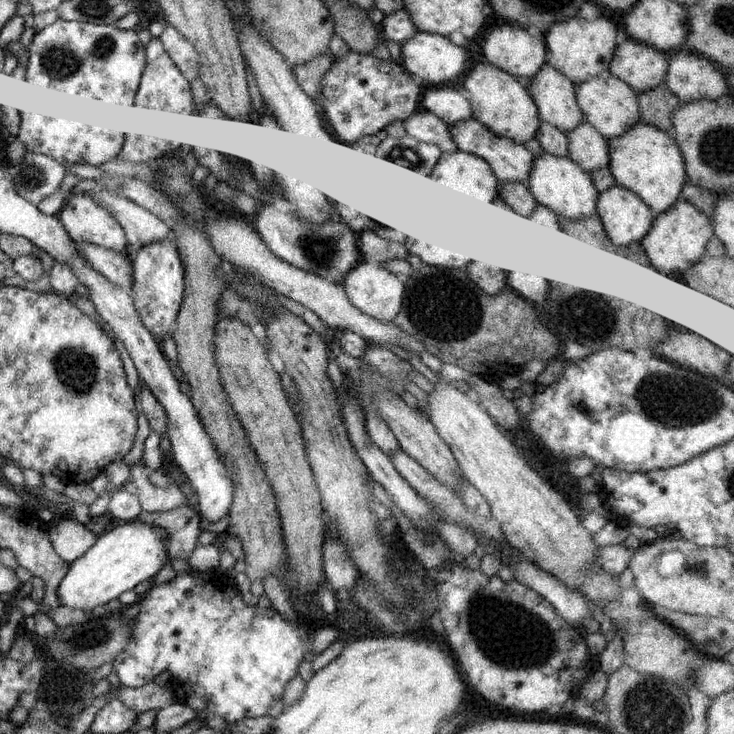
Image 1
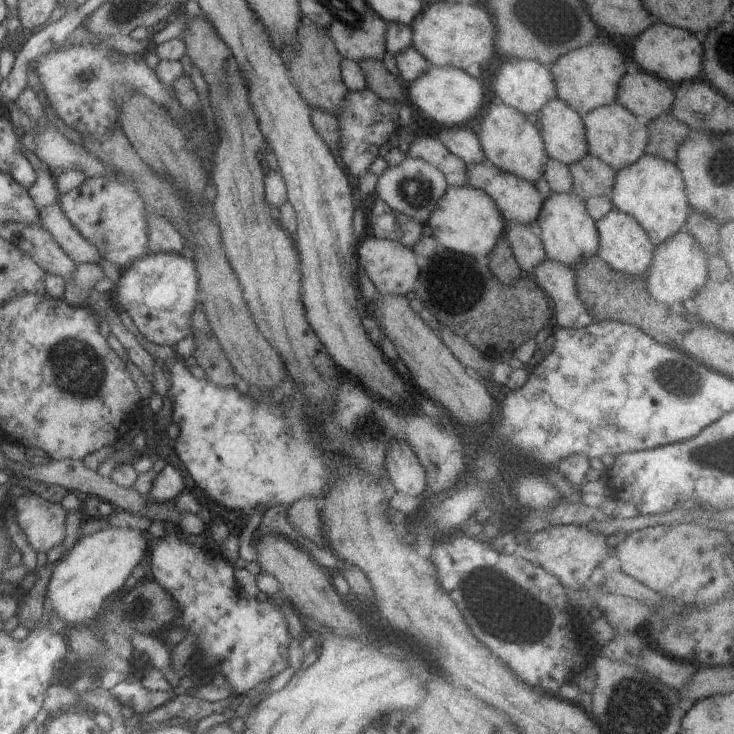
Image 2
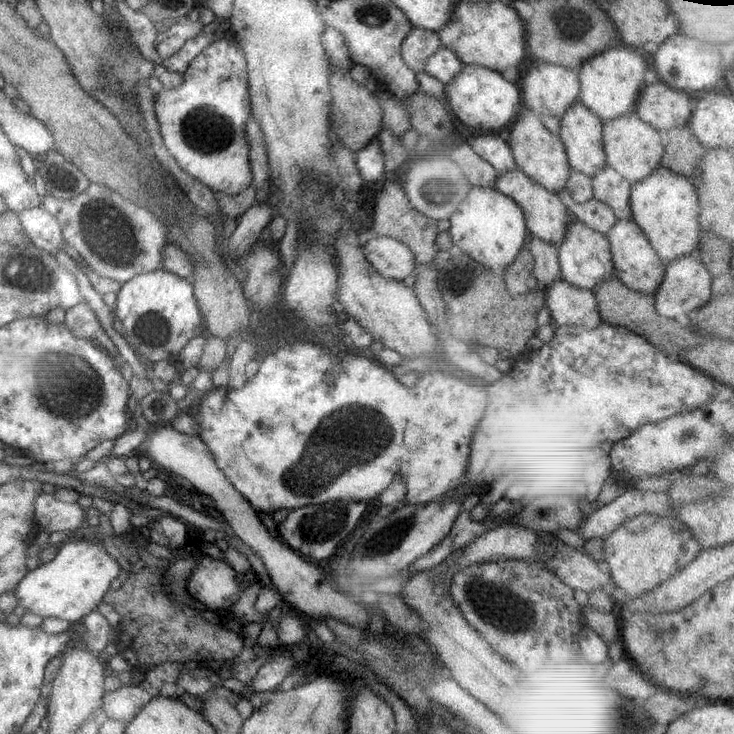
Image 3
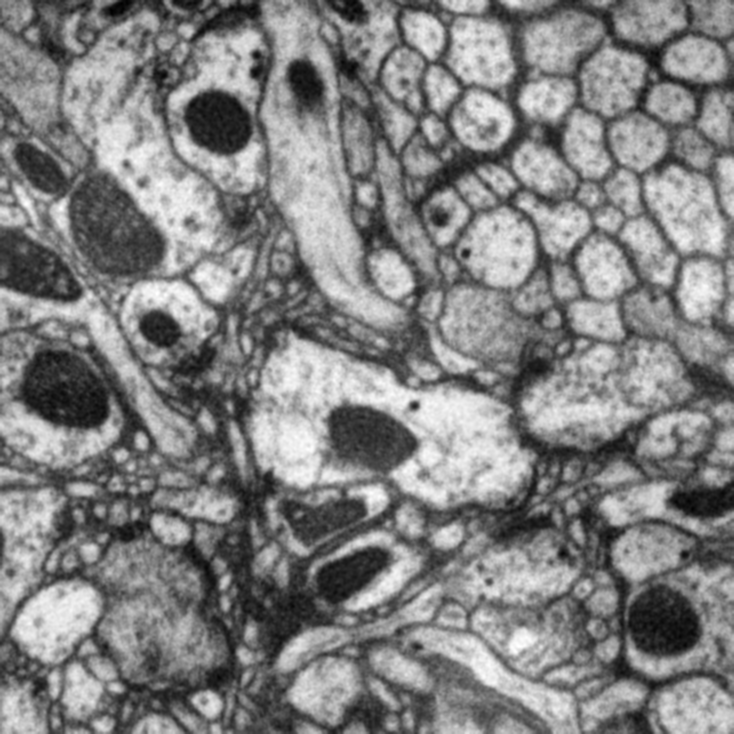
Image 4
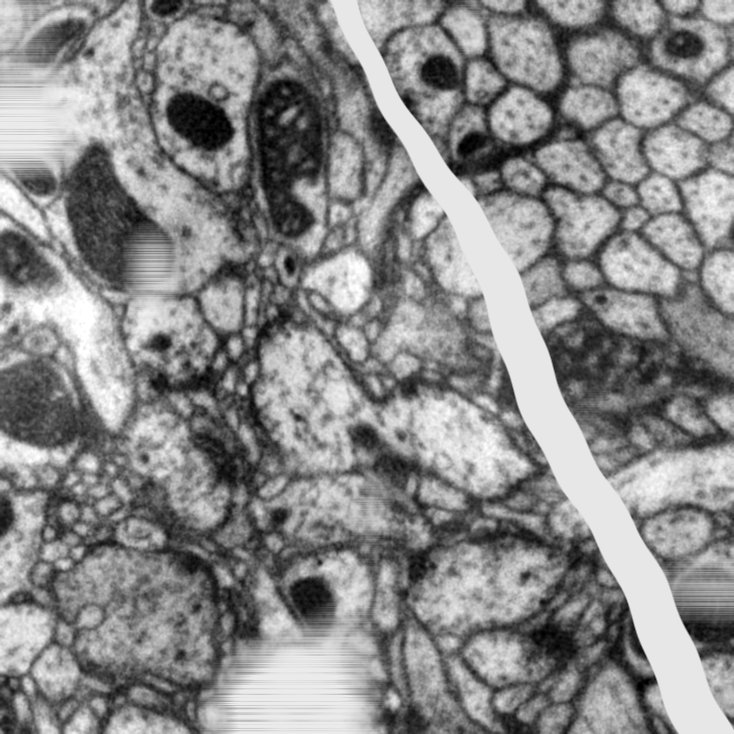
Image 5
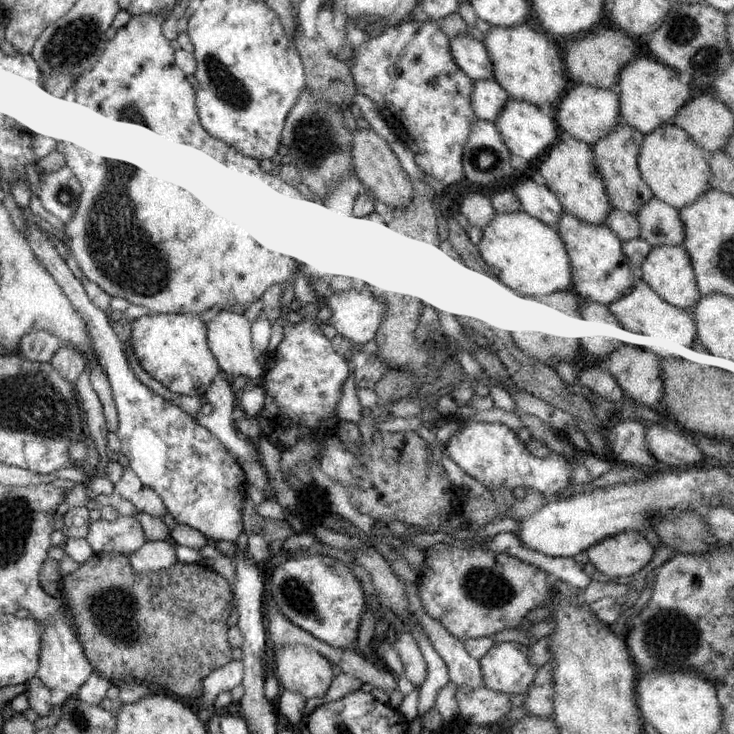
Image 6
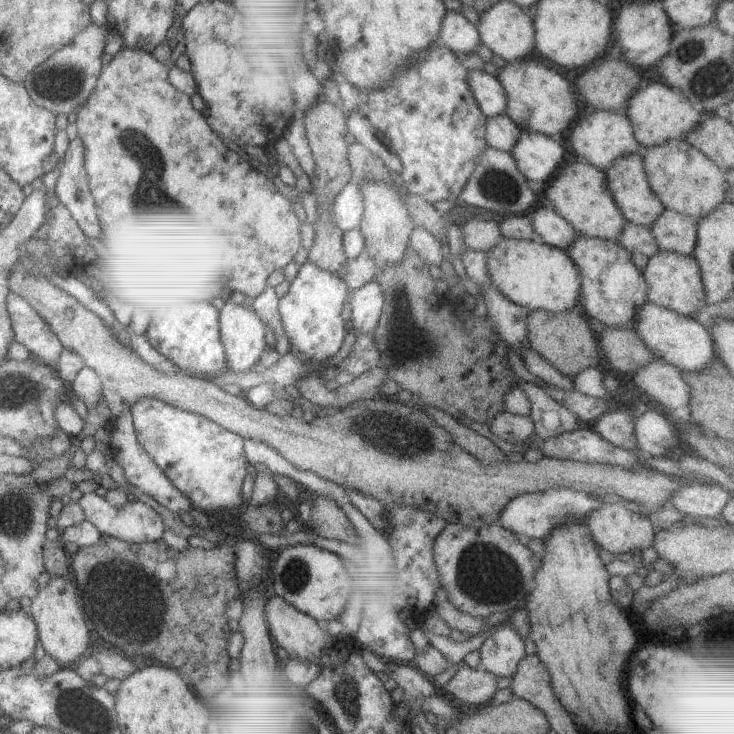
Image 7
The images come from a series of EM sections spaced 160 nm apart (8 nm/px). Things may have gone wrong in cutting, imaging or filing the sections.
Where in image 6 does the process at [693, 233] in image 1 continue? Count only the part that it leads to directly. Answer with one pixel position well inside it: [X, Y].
[723, 328]

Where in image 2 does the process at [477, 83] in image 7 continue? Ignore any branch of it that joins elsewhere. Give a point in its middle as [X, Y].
[392, 0]

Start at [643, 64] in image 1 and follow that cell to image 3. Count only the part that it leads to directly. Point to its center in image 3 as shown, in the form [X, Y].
[661, 106]

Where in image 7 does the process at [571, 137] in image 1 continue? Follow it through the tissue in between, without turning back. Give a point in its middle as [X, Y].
[675, 233]

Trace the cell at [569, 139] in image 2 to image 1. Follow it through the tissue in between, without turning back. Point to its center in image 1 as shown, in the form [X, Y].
[555, 95]

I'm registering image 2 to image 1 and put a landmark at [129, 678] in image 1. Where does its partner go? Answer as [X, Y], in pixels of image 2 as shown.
[134, 662]

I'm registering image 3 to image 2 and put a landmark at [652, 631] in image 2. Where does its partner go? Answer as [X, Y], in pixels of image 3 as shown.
[650, 644]

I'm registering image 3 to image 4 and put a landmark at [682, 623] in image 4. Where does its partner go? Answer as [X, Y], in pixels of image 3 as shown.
[682, 641]

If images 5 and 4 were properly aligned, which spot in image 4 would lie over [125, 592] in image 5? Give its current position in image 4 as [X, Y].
[144, 583]

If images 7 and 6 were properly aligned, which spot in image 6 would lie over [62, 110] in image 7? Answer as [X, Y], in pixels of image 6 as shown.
[68, 92]

